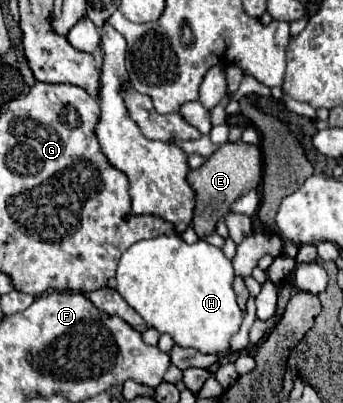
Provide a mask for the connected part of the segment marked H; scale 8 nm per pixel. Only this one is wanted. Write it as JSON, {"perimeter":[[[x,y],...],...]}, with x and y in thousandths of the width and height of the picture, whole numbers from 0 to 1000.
{"perimeter":[[[466,583],[449,593],[391,603],[344,653],[344,712],[338,722],[367,742],[367,752],[397,767],[397,777],[461,826],[490,826],[513,856],[542,866],[571,866],[577,876],[647,876],[671,866],[671,836],[700,816],[706,772],[688,752],[676,722],[676,697],[688,677],[676,653],[653,638],[647,618],[618,613],[595,593],[548,608],[513,583]]]}

